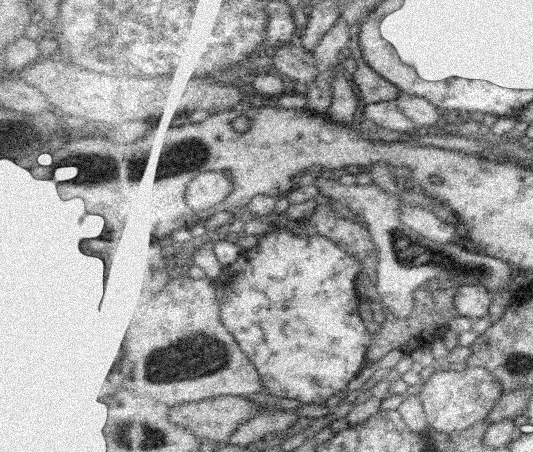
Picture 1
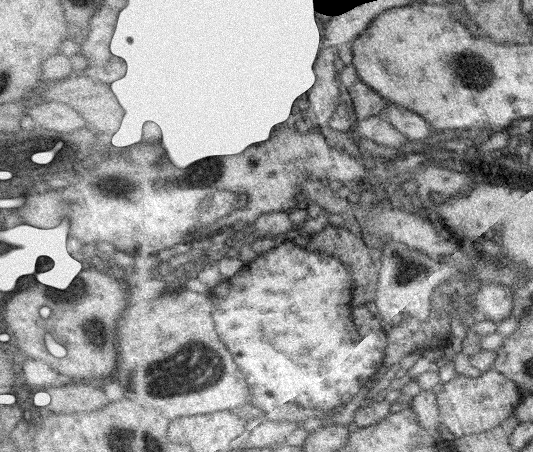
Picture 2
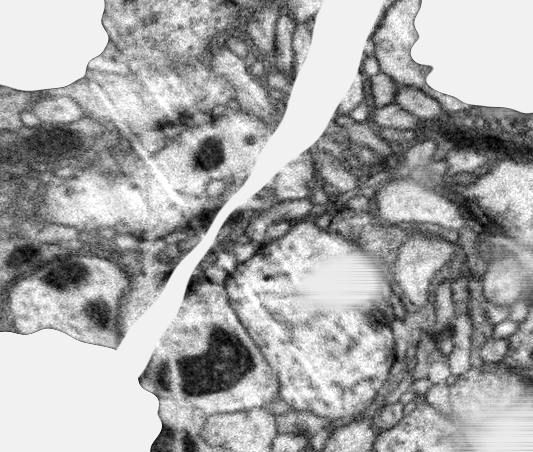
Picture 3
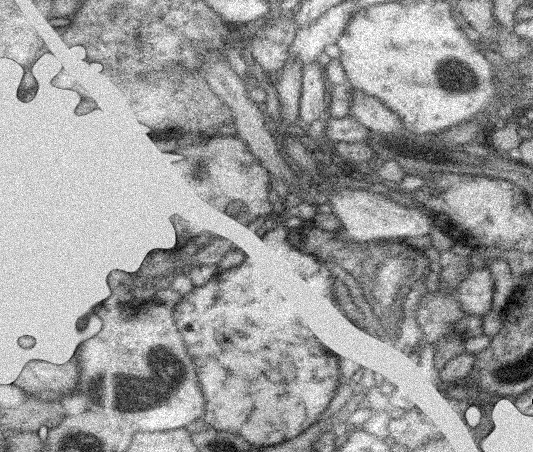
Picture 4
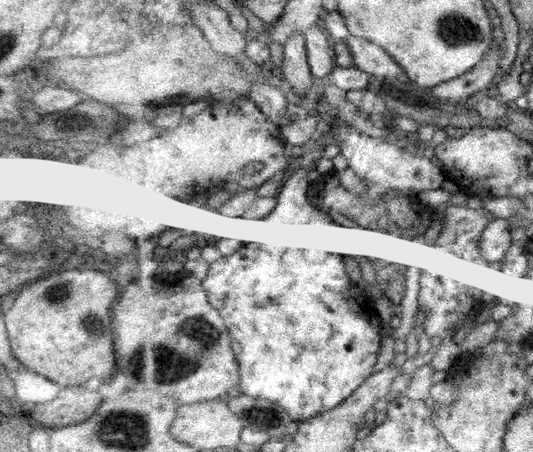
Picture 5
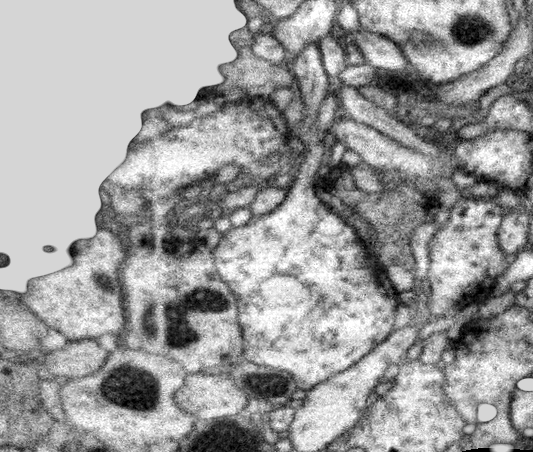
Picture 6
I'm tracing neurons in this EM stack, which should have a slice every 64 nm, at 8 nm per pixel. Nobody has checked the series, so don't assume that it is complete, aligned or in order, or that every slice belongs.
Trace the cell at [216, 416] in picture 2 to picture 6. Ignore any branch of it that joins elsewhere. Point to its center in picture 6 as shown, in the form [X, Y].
[207, 396]

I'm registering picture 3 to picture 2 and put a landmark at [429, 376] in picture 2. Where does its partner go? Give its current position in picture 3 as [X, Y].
[440, 371]

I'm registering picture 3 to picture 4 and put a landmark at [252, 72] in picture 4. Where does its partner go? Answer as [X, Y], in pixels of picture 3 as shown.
[247, 47]

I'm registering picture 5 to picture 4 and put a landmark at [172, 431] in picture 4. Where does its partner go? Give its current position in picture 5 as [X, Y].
[216, 400]

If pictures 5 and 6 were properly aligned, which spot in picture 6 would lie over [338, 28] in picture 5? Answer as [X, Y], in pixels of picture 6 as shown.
[354, 27]

